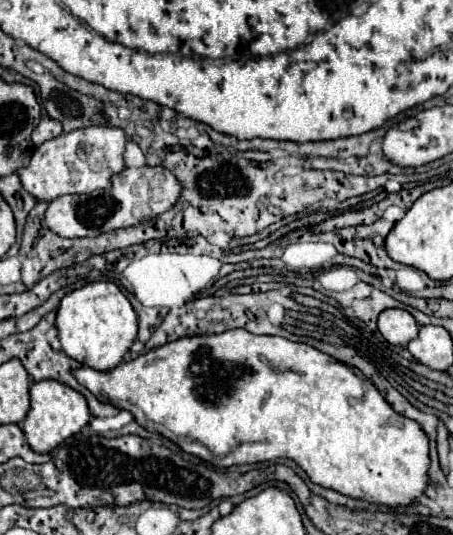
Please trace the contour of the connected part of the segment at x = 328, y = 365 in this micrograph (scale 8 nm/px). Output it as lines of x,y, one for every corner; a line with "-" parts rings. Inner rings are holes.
231,329
219,335
195,335
165,343
107,373
91,367
79,367
71,373
99,401
129,411
143,429
167,437
183,451
193,453
193,441
201,443
219,467
283,457
295,461
317,485
389,507
417,501
429,485
429,441
423,429
395,413
377,387
369,379
363,381
357,369
305,343
-
197,365
211,367
201,377
197,375

